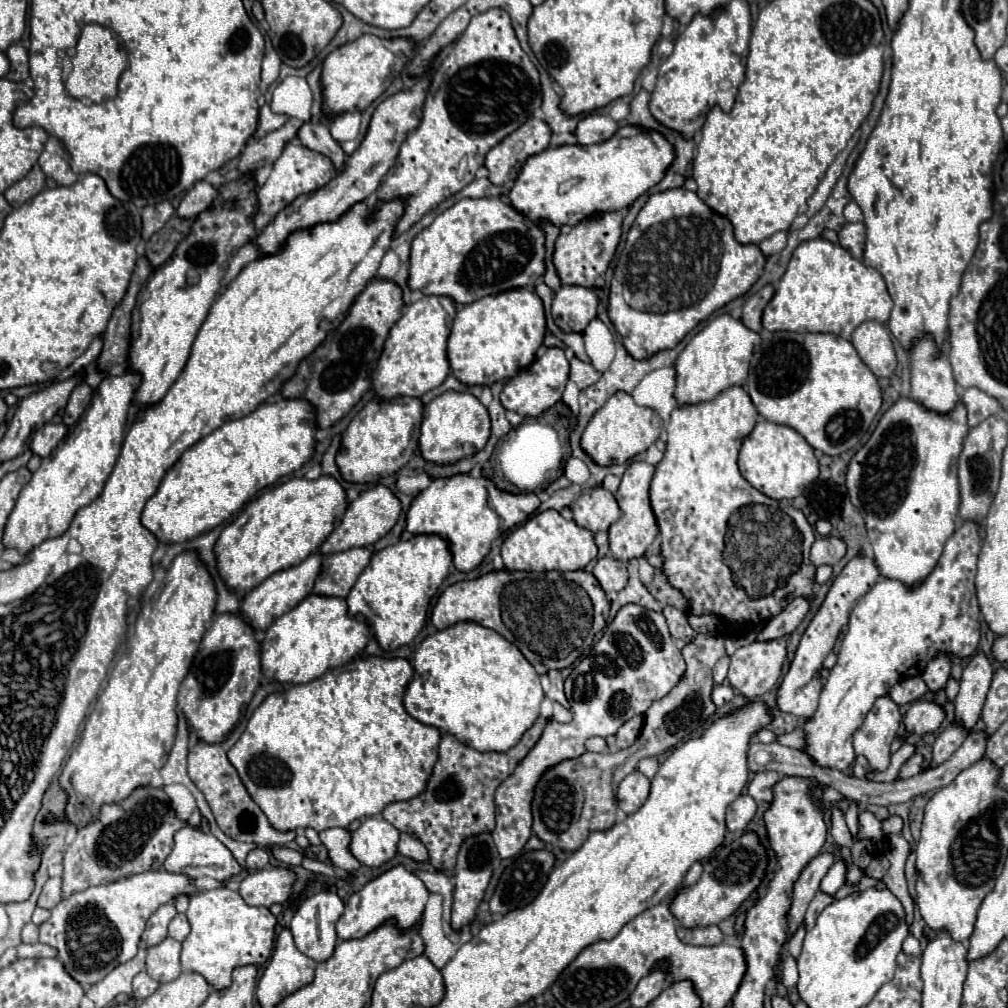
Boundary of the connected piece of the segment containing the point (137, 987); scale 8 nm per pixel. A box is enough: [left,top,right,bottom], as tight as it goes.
[133,971,159,999]

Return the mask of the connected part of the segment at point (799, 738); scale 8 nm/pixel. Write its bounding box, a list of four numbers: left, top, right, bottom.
[777,729,805,749]

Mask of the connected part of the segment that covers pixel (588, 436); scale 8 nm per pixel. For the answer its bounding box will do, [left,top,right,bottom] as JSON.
[581,393,661,467]

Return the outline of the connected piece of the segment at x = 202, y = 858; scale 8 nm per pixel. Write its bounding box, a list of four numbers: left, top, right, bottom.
[163,809,241,881]

